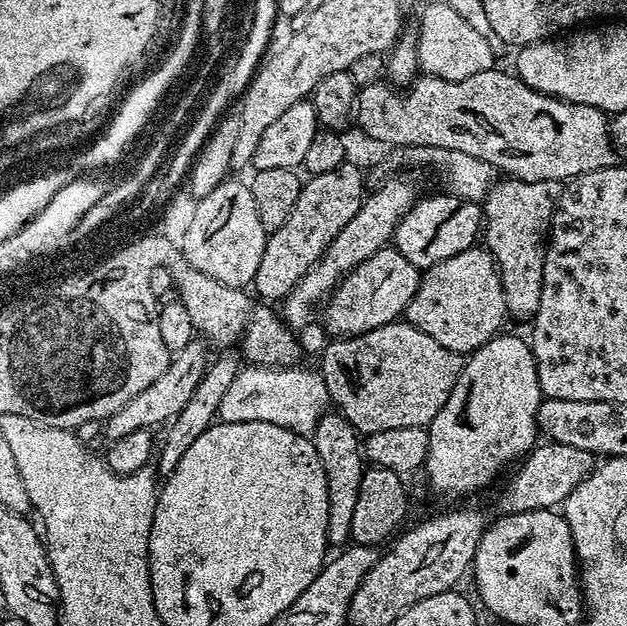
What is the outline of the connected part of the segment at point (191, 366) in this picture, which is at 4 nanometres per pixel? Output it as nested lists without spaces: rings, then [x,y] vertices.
[[[202,340],[190,342],[184,348],[180,348],[171,357],[168,368],[164,372],[164,376],[148,384],[148,388],[144,388],[144,392],[139,392],[137,396],[132,396],[132,400],[128,400],[128,404],[124,404],[124,408],[120,408],[104,422],[104,438],[107,443],[120,440],[120,436],[129,436],[132,432],[140,432],[141,430],[153,431],[154,426],[161,427],[163,424],[169,423],[170,419],[175,418],[180,412],[180,408],[184,408],[184,404],[188,404],[188,400],[192,400],[192,392],[196,392],[196,384],[200,384],[200,380],[204,376],[208,365],[207,343]]]

